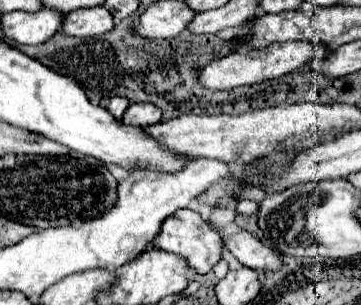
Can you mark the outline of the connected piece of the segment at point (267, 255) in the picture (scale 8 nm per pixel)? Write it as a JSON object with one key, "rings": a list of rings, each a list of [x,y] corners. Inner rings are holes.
{"rings":[[[240,230],[232,236],[226,236],[224,246],[238,258],[240,264],[254,268],[258,272],[278,270],[282,266],[280,254],[276,250],[272,250],[272,246],[260,242],[256,236],[252,236],[246,230]]]}

